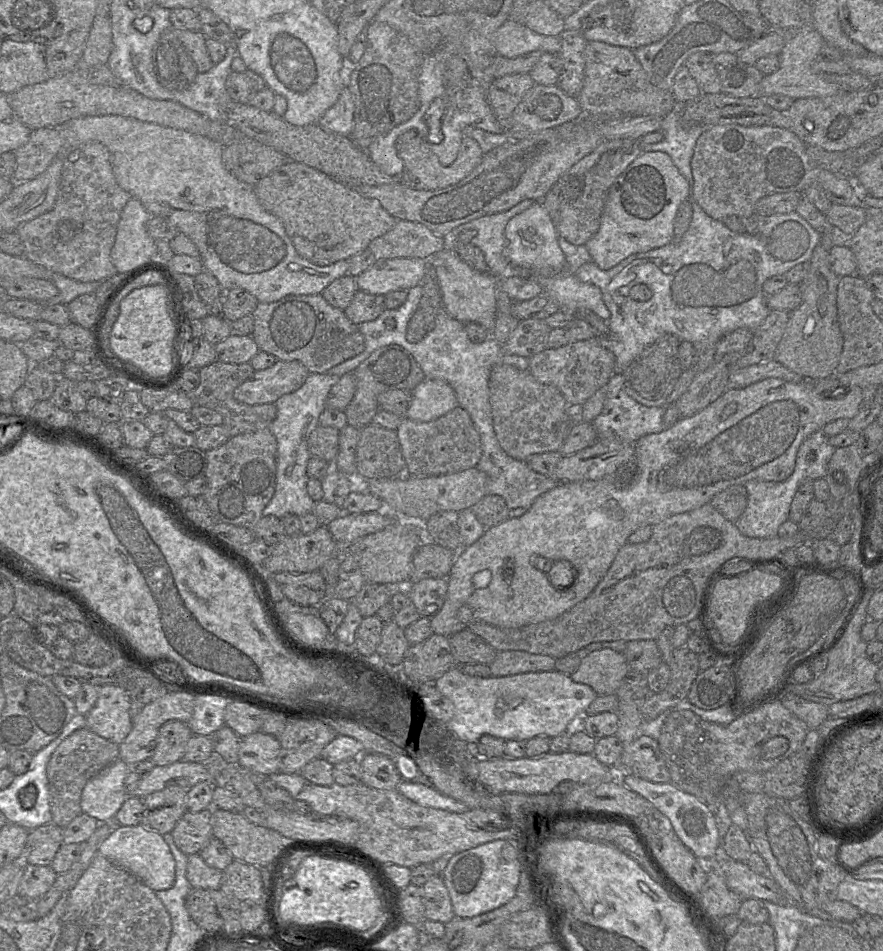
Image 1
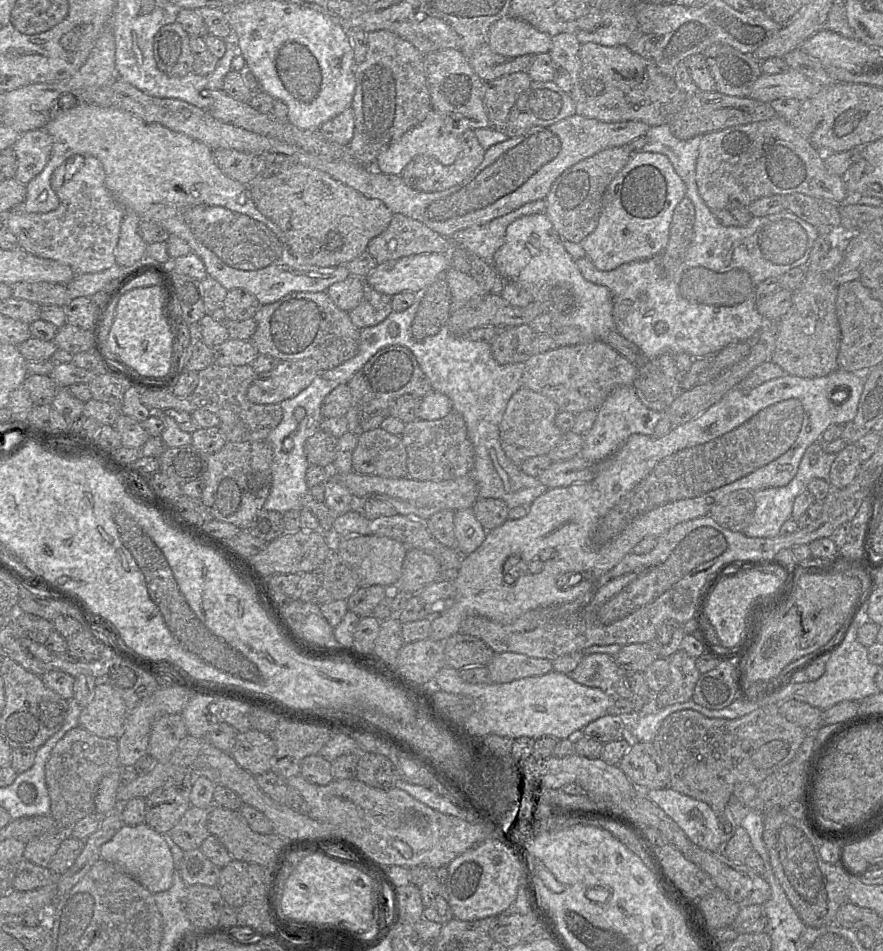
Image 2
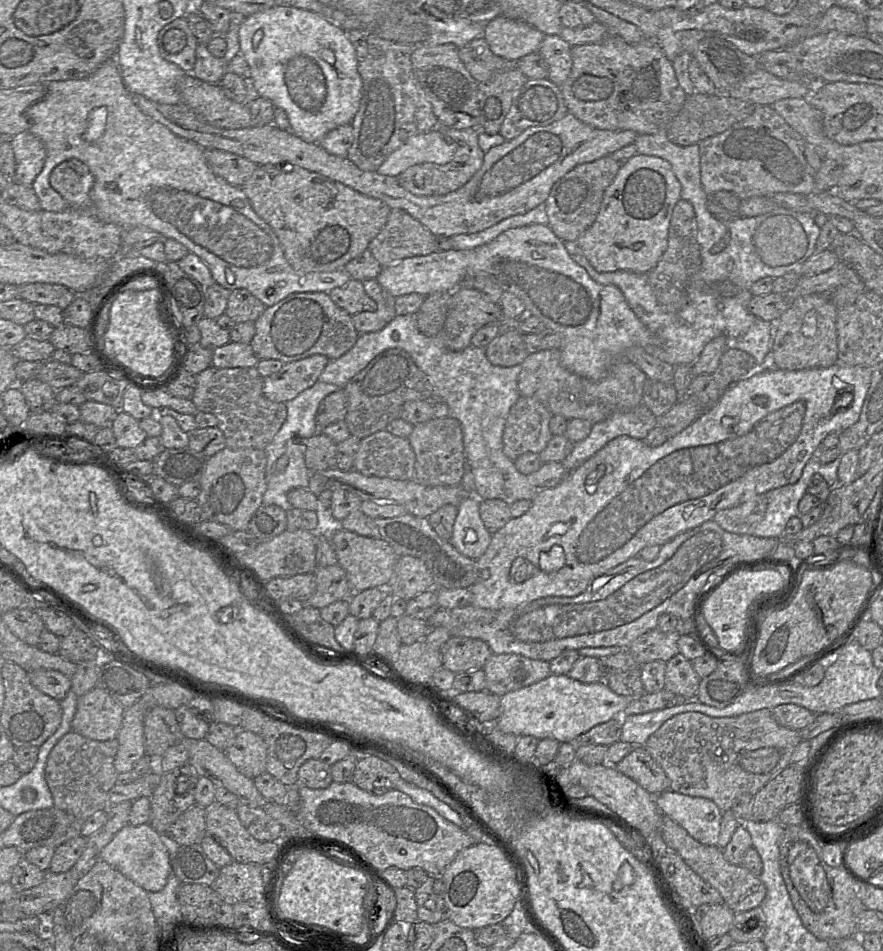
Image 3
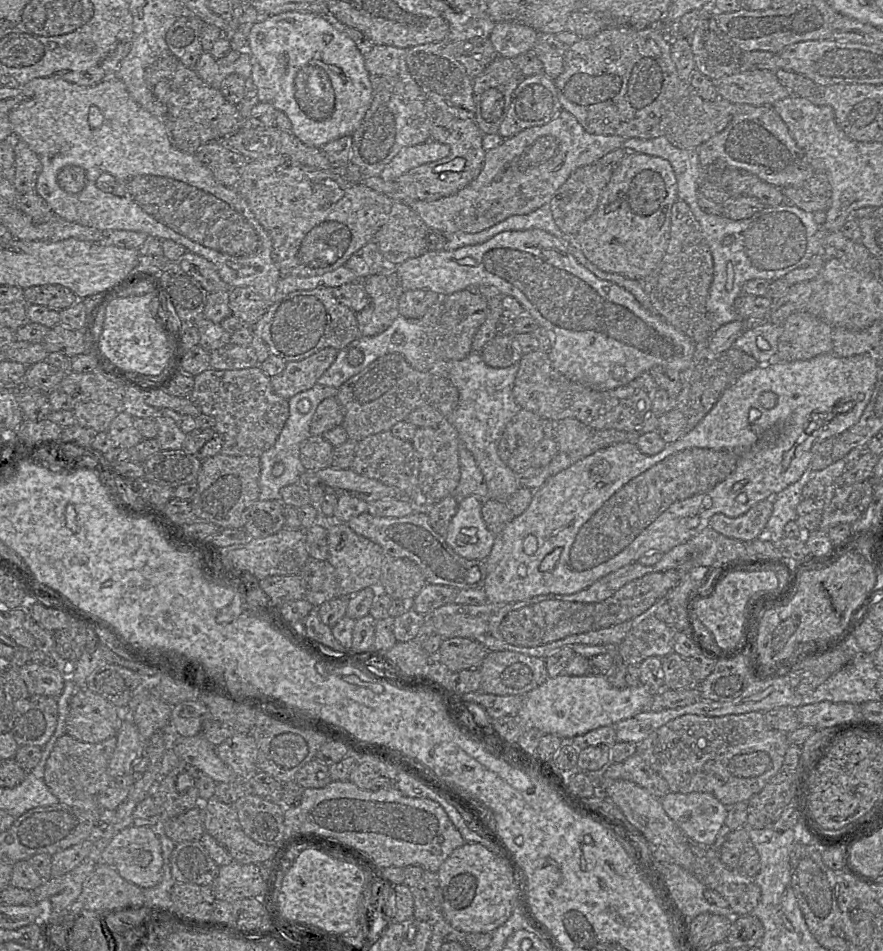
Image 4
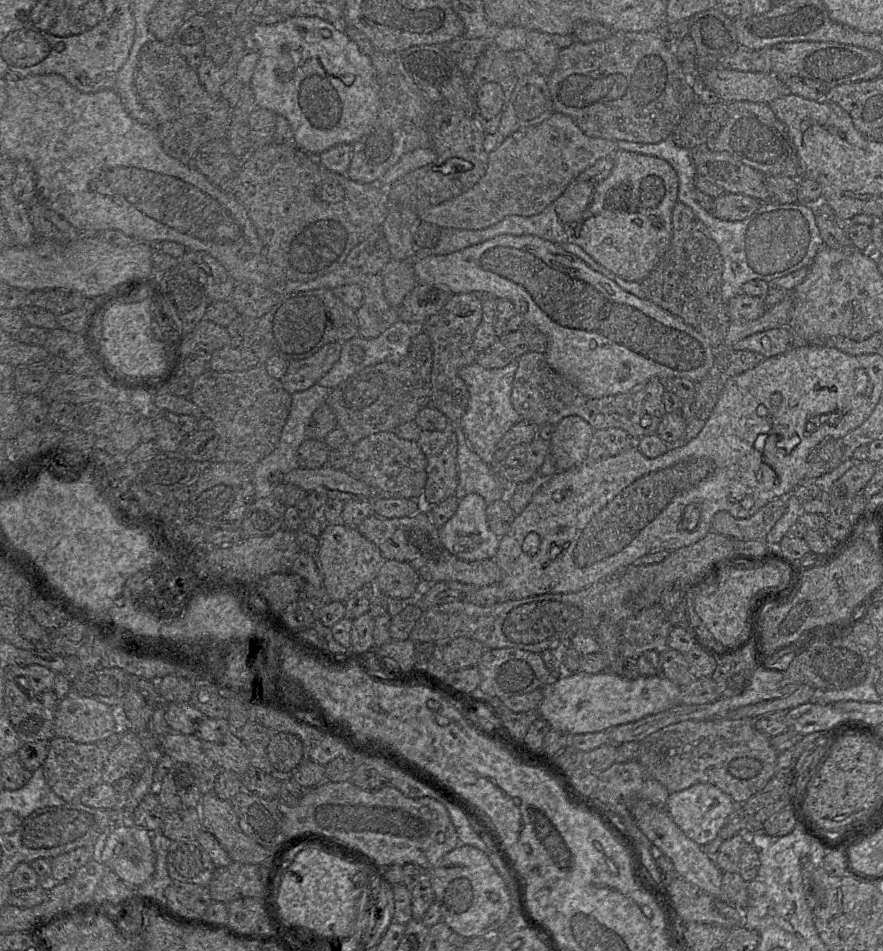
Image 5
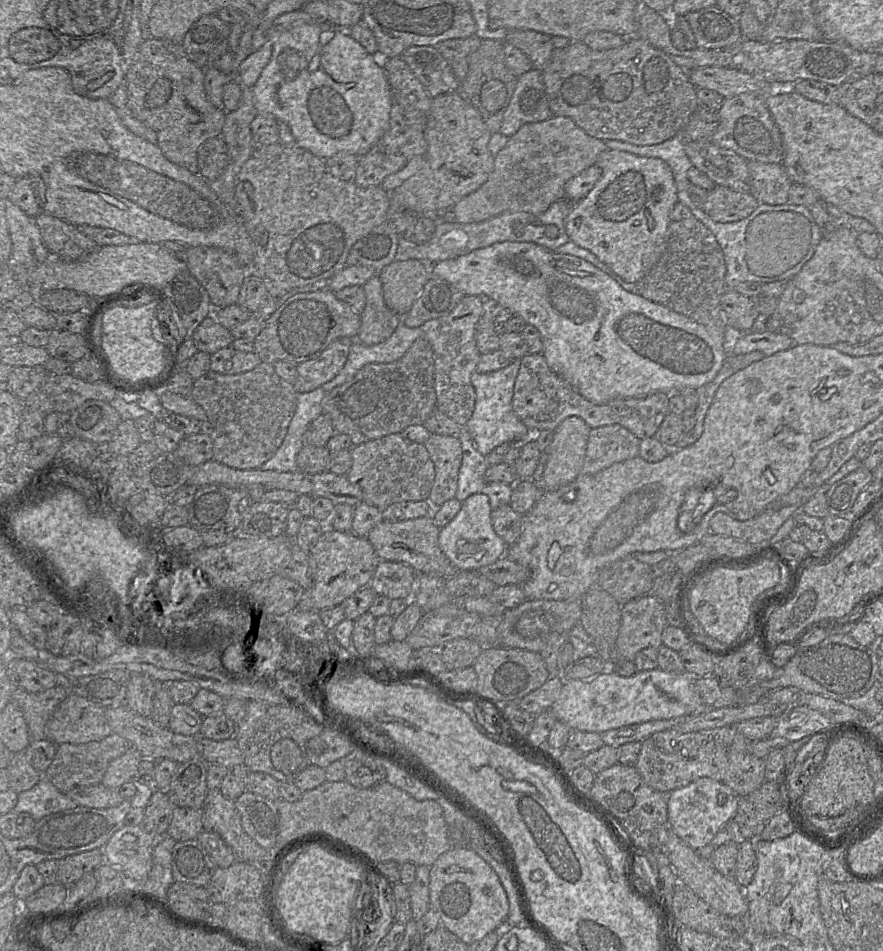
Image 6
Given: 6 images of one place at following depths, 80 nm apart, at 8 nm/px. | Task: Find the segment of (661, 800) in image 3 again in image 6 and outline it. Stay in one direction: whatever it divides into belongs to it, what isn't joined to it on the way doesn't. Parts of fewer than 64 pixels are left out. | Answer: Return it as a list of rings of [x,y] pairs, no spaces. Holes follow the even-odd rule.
[[[707,777],[666,794],[668,823],[675,834],[694,850],[709,844],[721,826],[734,818],[740,800],[731,788]]]

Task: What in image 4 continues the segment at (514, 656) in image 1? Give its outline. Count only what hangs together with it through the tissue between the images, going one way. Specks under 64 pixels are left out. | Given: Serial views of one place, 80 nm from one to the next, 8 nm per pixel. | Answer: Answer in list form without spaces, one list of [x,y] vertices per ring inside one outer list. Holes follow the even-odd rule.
[[[490,651],[478,668],[481,673],[480,690],[493,695],[524,695],[548,679],[545,660],[519,652]]]

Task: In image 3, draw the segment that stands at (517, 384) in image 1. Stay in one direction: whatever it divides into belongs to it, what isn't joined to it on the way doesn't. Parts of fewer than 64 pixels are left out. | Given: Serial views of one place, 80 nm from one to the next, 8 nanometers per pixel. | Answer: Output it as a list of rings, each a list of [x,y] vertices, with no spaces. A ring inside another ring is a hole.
[[[520,396],[510,408],[503,432],[503,451],[512,461],[520,455],[543,451],[552,434],[549,422],[553,414],[539,401]]]

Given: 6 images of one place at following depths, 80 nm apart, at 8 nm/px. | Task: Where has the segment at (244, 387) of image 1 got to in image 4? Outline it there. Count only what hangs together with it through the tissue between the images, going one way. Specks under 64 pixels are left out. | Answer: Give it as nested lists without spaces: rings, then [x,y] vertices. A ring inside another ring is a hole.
[[[327,347],[305,359],[287,362],[283,372],[271,377],[273,390],[289,400],[294,395],[311,389],[334,362],[338,352],[335,348]]]

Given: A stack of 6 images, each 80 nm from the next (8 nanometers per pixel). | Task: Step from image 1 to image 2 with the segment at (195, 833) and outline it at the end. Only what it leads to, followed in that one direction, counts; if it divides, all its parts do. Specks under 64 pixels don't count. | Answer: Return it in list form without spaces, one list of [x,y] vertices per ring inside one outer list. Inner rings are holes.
[[[191,806],[169,832],[173,841],[184,852],[200,848],[210,835],[208,811],[209,809]]]

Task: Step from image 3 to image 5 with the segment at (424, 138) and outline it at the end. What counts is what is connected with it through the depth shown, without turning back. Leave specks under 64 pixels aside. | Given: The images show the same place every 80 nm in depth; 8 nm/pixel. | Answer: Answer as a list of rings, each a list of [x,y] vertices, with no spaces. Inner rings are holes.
[[[418,148],[404,154],[379,180],[378,184],[388,188],[406,174],[435,162],[436,152],[431,148]]]

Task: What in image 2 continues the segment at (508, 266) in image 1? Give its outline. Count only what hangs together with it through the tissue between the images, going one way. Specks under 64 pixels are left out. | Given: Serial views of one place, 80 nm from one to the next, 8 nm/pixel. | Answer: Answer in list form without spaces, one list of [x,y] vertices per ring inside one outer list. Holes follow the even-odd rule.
[[[546,199],[530,202],[485,225],[457,231],[451,238],[467,252],[479,256],[493,266],[495,253],[505,243],[508,226],[523,216],[546,213],[546,207]]]

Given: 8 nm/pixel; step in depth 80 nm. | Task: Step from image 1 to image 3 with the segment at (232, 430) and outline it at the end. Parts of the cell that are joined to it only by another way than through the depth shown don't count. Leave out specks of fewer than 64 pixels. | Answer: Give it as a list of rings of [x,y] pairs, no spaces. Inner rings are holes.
[[[210,366],[195,376],[196,388],[191,399],[198,411],[211,413],[217,417],[217,426],[225,436],[227,447],[265,449],[271,443],[286,420],[287,407],[284,402],[274,402],[263,395],[264,378],[256,367],[217,368]]]

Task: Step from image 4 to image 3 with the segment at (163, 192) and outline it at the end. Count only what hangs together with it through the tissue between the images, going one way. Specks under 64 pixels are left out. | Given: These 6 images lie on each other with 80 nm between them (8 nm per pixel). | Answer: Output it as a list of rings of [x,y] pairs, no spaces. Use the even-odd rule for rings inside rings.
[[[114,58],[107,60],[92,75],[85,79],[52,81],[46,84],[45,96],[27,109],[26,117],[29,121],[28,131],[38,137],[44,143],[47,152],[44,167],[31,185],[37,197],[39,198],[41,205],[40,210],[61,212],[69,207],[69,204],[66,202],[66,200],[51,186],[50,175],[57,165],[63,161],[75,158],[84,162],[89,167],[94,176],[94,184],[90,191],[88,205],[92,215],[97,217],[102,222],[114,223],[122,228],[147,227],[160,233],[163,238],[173,238],[179,241],[188,248],[189,252],[196,254],[207,265],[216,283],[230,291],[234,289],[247,289],[267,307],[269,307],[286,298],[288,295],[296,292],[329,293],[332,289],[343,286],[351,279],[350,274],[346,271],[345,268],[329,272],[299,272],[295,270],[286,260],[283,248],[277,235],[270,227],[270,225],[266,223],[261,217],[259,217],[254,211],[243,189],[239,186],[228,183],[225,179],[216,175],[211,170],[206,162],[203,148],[192,141],[183,139],[172,133],[169,128],[145,115],[138,108],[132,99],[132,94],[124,85],[120,71],[116,64],[116,60]]]

